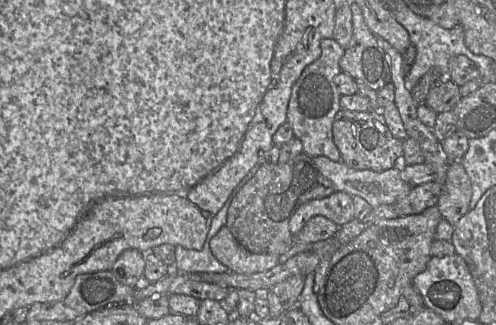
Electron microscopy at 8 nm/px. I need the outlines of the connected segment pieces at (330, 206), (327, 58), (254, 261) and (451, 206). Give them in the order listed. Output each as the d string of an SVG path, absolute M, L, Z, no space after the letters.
M335 191L321 199L313 199L302 204L289 222L290 231L296 235L314 216L322 215L339 227L354 219L353 197L344 191Z
M334 38L322 39L320 47L321 56L305 67L292 87L287 121L293 128L294 136L301 140L304 153L312 158L325 156L339 162L342 158L333 140L333 122L336 113L341 109L341 95L334 83L334 77L341 72L339 62L345 49Z
M224 225L210 242L213 255L230 271L239 274L253 274L267 271L280 262L274 254L257 254L241 246Z
M453 161L447 171L443 192L437 203L442 218L455 226L468 213L472 198L469 176L460 163Z

